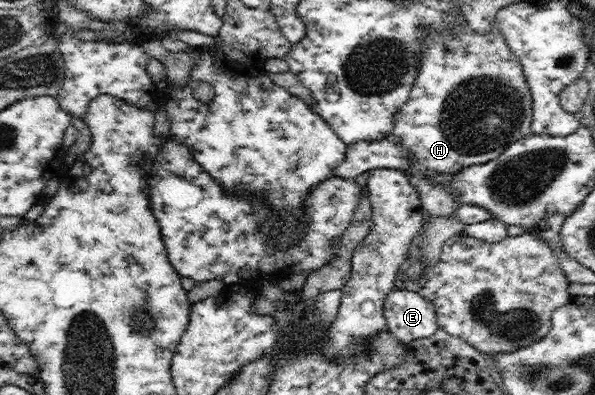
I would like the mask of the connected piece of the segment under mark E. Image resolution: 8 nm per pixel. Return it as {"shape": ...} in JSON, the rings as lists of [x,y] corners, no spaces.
{"shape":[[[391,291],[384,300],[383,314],[388,331],[403,344],[429,338],[438,327],[433,303],[417,291]]]}

